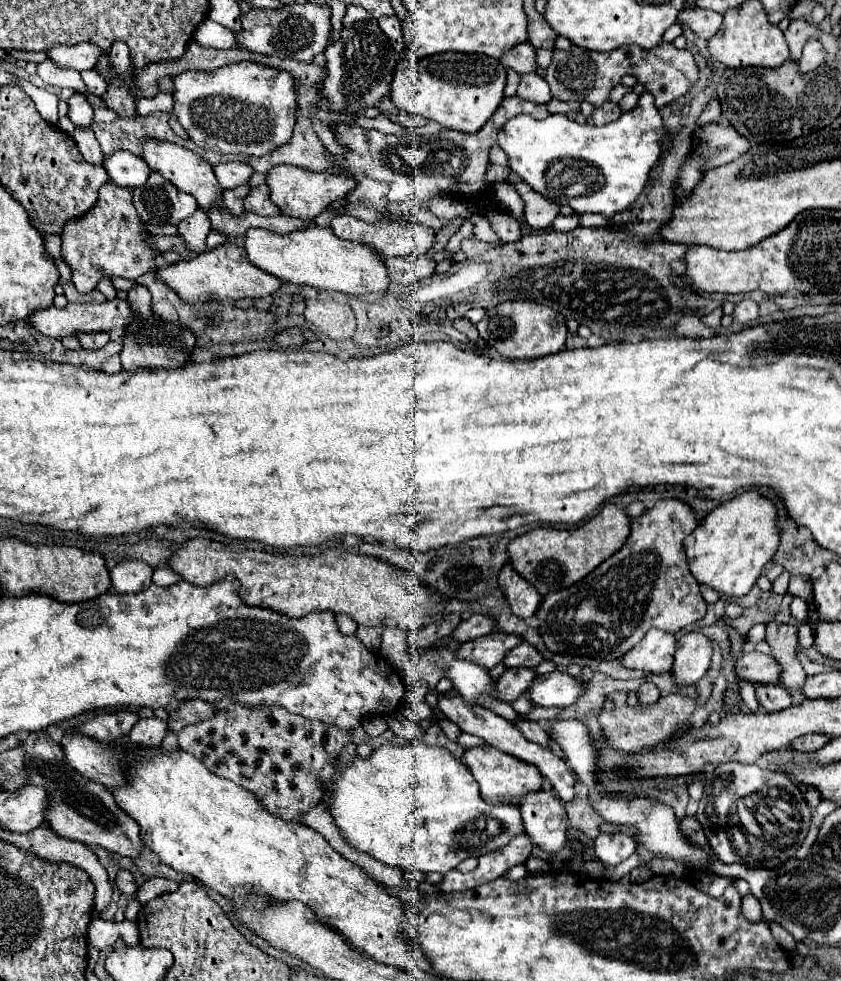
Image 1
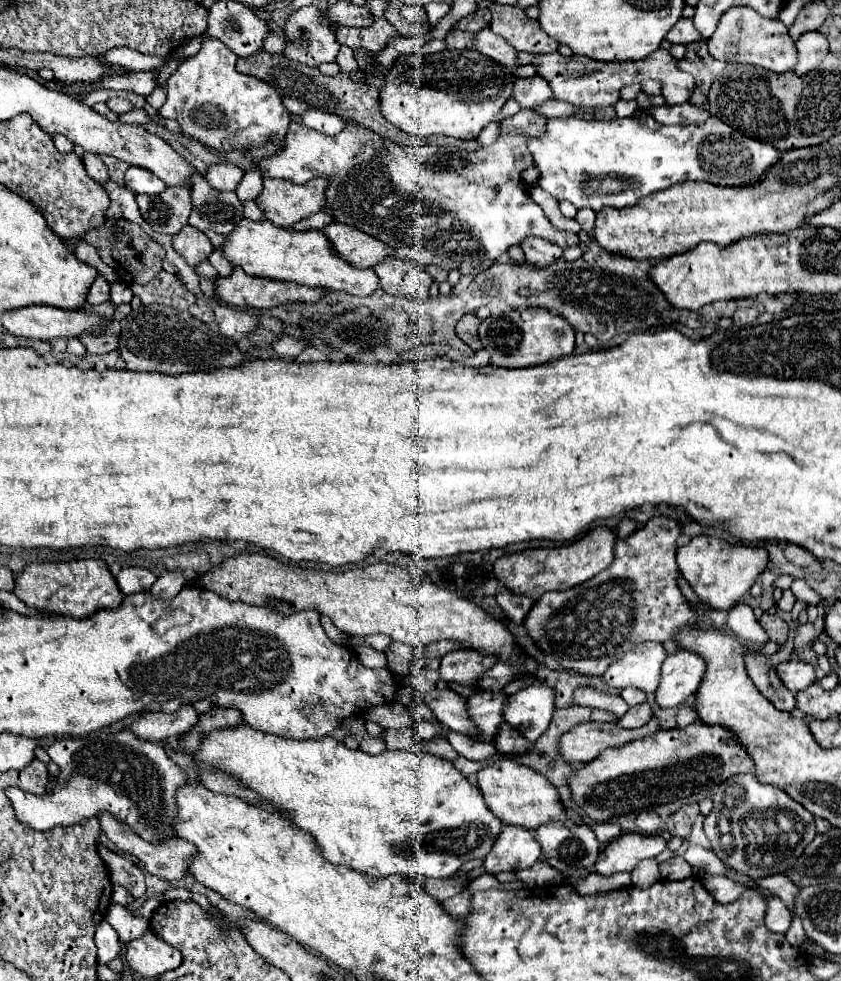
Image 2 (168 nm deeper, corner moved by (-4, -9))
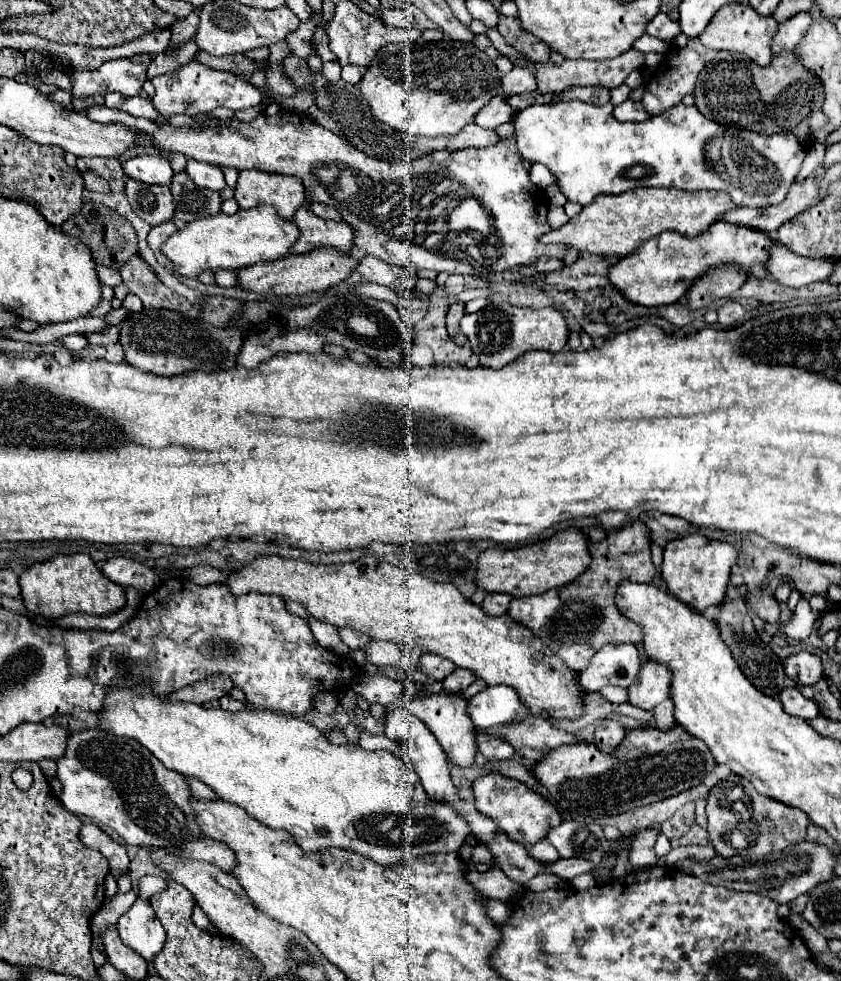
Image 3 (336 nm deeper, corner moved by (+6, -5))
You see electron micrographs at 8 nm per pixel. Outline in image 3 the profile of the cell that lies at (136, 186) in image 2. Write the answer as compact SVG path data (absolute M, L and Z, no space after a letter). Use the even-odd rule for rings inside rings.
M138 155L124 163L124 173L128 177L138 177L148 185L170 185L174 175L170 161L162 155Z

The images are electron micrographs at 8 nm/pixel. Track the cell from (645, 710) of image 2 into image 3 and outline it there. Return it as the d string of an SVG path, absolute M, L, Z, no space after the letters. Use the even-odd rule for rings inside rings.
M600 721L594 733L594 745L602 751L602 753L612 753L624 739L624 727L618 721Z

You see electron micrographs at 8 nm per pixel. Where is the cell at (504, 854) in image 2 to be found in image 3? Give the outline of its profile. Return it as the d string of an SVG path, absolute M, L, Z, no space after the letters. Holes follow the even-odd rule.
M546 839L540 841L540 843L536 843L536 845L532 845L532 847L526 847L526 849L532 851L532 855L538 857L540 861L544 861L544 863L552 863L552 861L556 861L560 857L558 851L556 851L556 847L552 843L548 843Z

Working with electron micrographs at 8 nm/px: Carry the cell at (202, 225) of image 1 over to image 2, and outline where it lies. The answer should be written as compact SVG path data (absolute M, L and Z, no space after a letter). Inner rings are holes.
M186 225L186 229L182 229L178 235L174 235L174 249L178 253L182 253L182 257L186 259L188 265L194 267L200 261L208 259L208 255L212 253L212 243L202 231L196 231L194 227Z

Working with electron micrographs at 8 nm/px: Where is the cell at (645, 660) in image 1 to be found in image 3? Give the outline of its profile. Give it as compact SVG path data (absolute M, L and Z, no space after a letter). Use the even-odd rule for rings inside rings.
M604 645L580 673L580 685L586 691L600 691L606 685L628 687L636 681L640 657L636 645Z

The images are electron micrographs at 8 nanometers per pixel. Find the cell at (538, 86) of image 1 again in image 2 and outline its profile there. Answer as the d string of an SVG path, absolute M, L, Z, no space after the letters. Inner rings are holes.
M540 75L514 79L514 99L520 103L520 107L538 107L552 99L550 85Z

